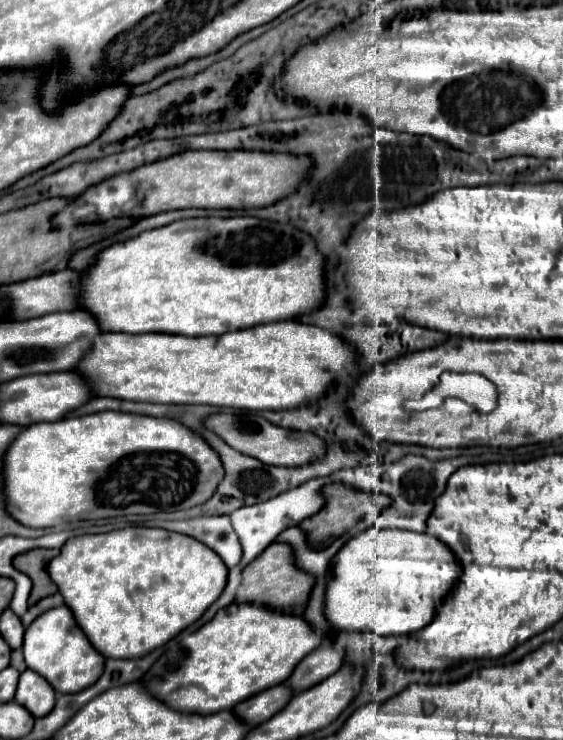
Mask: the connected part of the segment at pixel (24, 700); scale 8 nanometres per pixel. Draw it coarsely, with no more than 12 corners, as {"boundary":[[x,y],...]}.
{"boundary":[[36,671],[20,675],[14,699],[34,717],[54,707],[54,689]]}

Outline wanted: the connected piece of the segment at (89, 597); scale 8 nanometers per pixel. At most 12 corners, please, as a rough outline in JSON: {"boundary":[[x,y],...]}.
{"boundary":[[182,533],[72,537],[48,571],[104,657],[142,657],[220,597]]}

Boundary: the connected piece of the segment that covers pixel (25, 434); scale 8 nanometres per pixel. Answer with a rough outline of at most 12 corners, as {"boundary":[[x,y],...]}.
{"boundary":[[168,417],[28,425],[4,457],[28,527],[190,509],[222,459]]}

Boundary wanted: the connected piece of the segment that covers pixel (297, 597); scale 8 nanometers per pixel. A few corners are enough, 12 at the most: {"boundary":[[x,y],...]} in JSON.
{"boundary":[[272,543],[242,571],[234,603],[298,617],[314,577]]}

